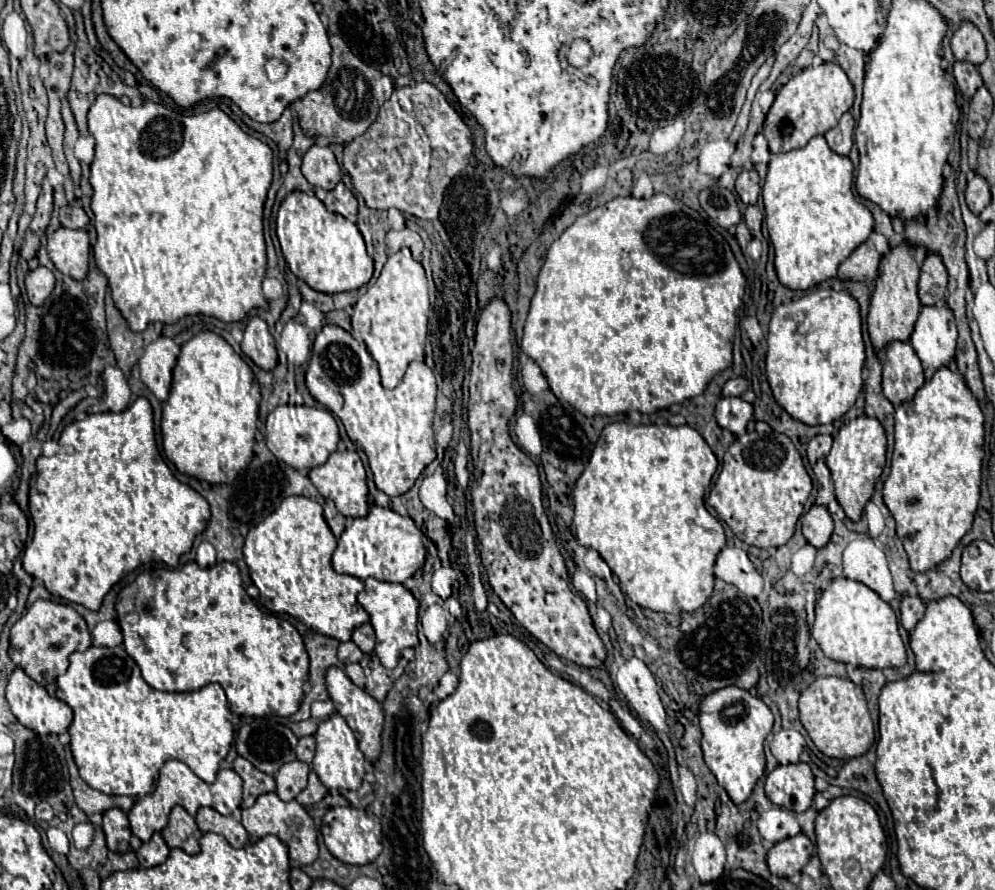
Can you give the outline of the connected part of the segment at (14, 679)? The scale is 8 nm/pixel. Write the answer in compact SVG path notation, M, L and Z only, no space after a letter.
M20 668L14 670L14 674L10 676L8 680L8 688L6 688L6 700L12 708L12 714L16 716L16 720L26 726L28 730L40 734L40 736L48 736L48 734L62 734L70 728L72 724L72 708L58 700L58 698L52 698L46 688L38 686L32 678L28 678Z

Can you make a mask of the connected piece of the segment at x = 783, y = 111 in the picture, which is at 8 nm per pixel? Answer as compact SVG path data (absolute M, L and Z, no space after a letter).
M838 64L810 66L790 78L776 94L764 122L764 136L772 154L786 154L804 148L810 138L828 132L836 126L840 116L852 108L854 88L846 72Z

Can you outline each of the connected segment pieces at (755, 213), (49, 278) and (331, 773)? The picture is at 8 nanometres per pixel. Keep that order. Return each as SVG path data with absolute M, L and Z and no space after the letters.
M748 206L744 212L744 222L750 228L750 232L760 232L762 228L762 214L756 206Z
M38 266L26 274L24 284L26 284L26 292L28 292L30 302L34 306L40 306L54 290L54 274L48 268Z
M334 712L326 720L318 724L318 730L314 734L316 738L316 754L312 760L312 770L318 774L320 782L328 786L328 790L358 790L360 782L364 778L364 754L360 752L356 744L356 736L346 724L346 720Z

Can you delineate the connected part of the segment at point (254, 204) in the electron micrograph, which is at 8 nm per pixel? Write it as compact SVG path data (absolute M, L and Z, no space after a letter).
M102 94L96 98L88 112L88 128L96 140L96 156L90 164L90 184L94 188L92 194L92 212L94 212L94 226L98 232L98 240L94 244L94 260L98 270L106 276L114 306L124 316L128 328L132 332L144 332L150 324L176 324L184 316L204 314L214 316L222 322L240 322L252 308L268 308L268 300L262 294L262 282L266 278L266 244L262 234L262 210L266 192L272 182L272 150L268 144L260 142L258 138L240 130L240 126L230 120L222 110L212 108L198 116L182 116L176 110L168 110L154 102L144 102L138 108L126 106L114 96Z

